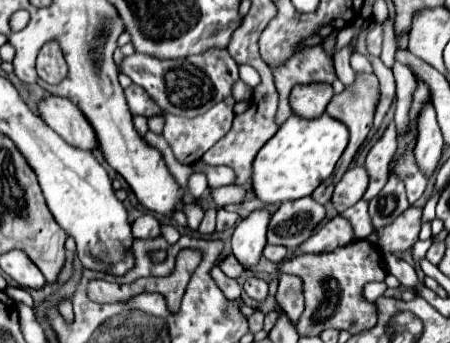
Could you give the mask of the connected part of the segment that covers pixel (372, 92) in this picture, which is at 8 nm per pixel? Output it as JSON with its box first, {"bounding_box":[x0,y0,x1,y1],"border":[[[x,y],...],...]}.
{"bounding_box":[311,73,379,205],"border":[[[357,73],[357,81],[355,81],[355,85],[347,87],[341,95],[335,95],[335,97],[331,99],[331,103],[327,105],[327,109],[325,109],[327,115],[331,115],[333,119],[339,119],[343,125],[347,125],[347,129],[349,129],[349,145],[347,145],[345,153],[341,155],[341,159],[339,159],[339,163],[337,163],[337,167],[335,167],[331,179],[327,179],[323,185],[319,185],[319,187],[311,193],[311,197],[313,197],[317,203],[321,203],[321,205],[325,205],[325,203],[331,199],[331,193],[333,193],[335,183],[337,183],[337,181],[343,177],[343,173],[349,169],[349,163],[353,161],[353,155],[357,153],[359,145],[365,141],[365,137],[367,137],[367,133],[369,133],[369,129],[371,129],[371,125],[373,125],[375,103],[377,103],[377,97],[379,97],[377,87],[379,87],[379,81],[377,81],[375,75]]]}

